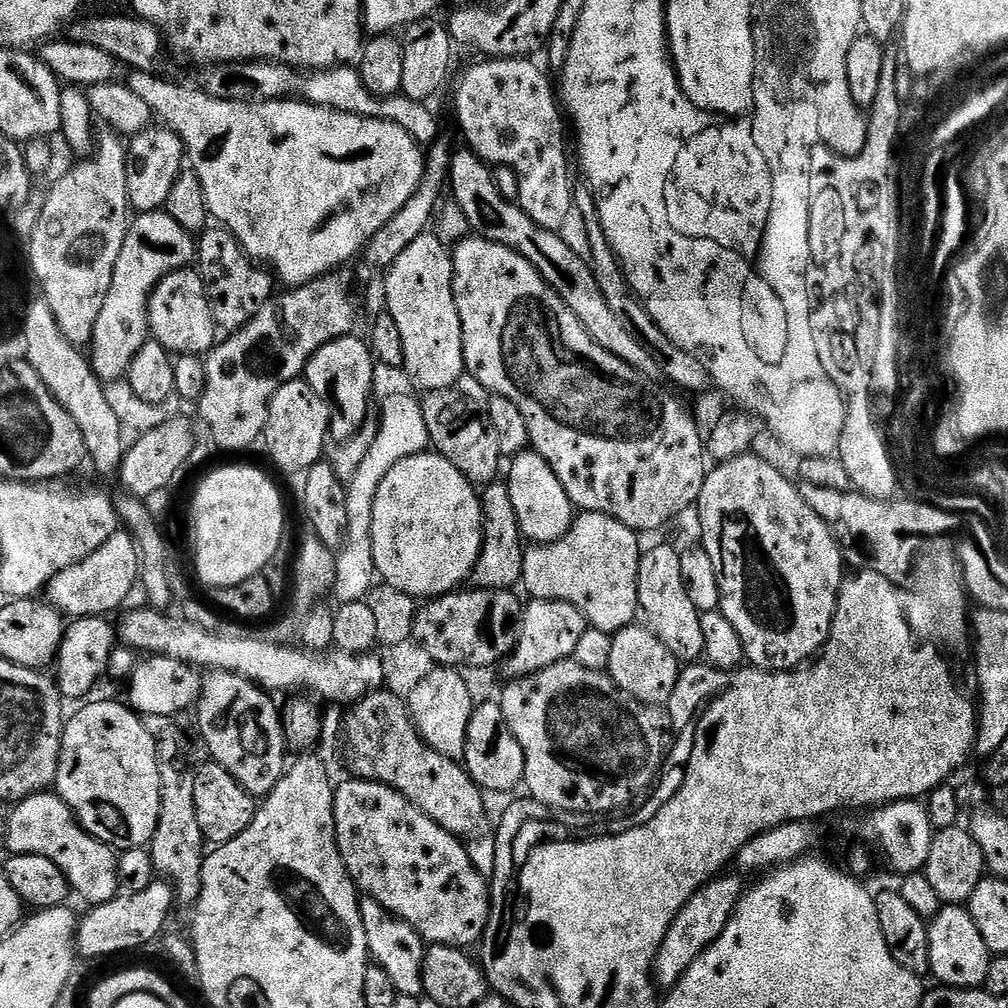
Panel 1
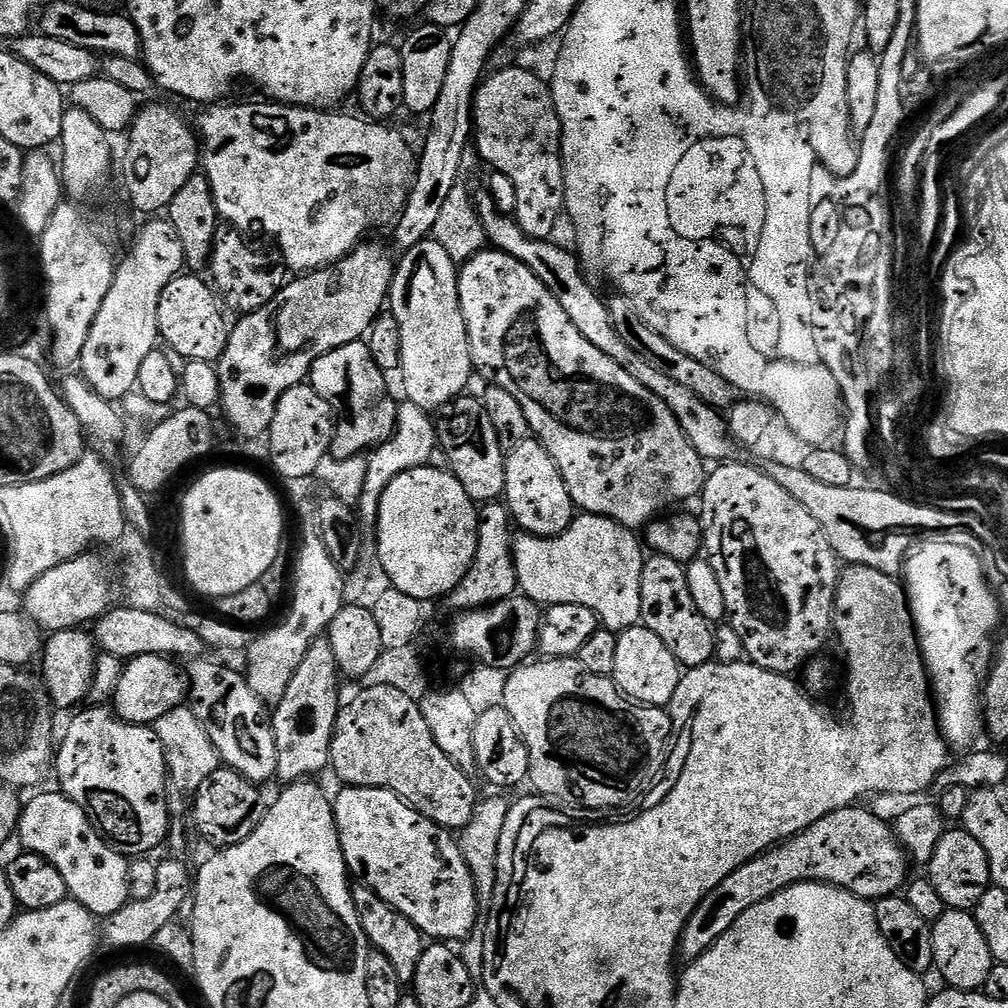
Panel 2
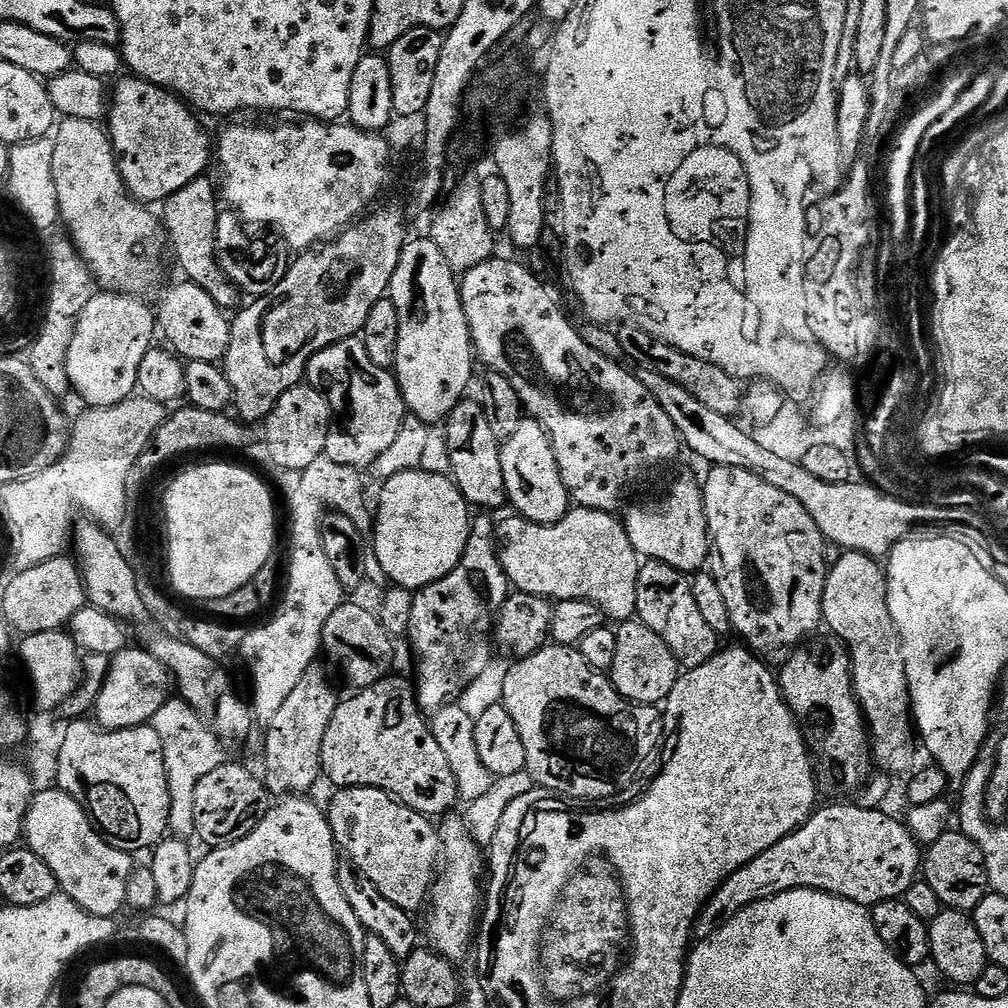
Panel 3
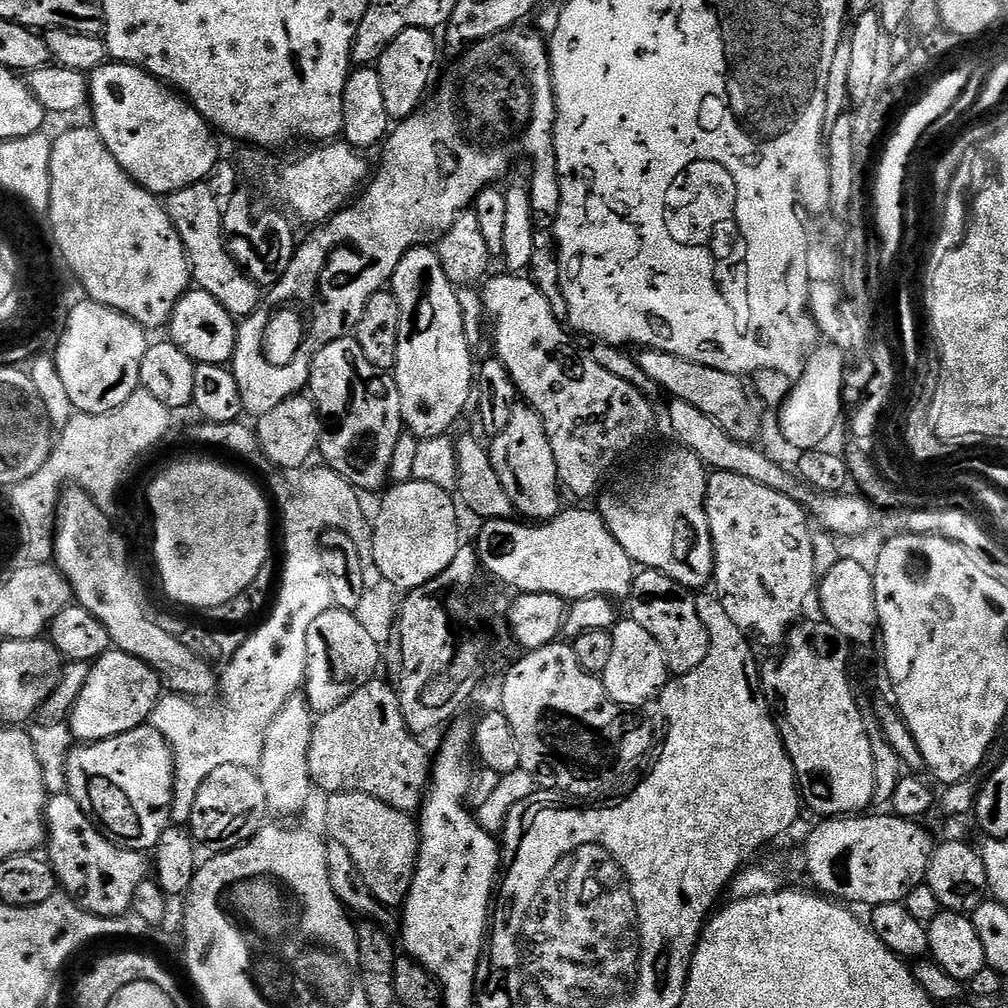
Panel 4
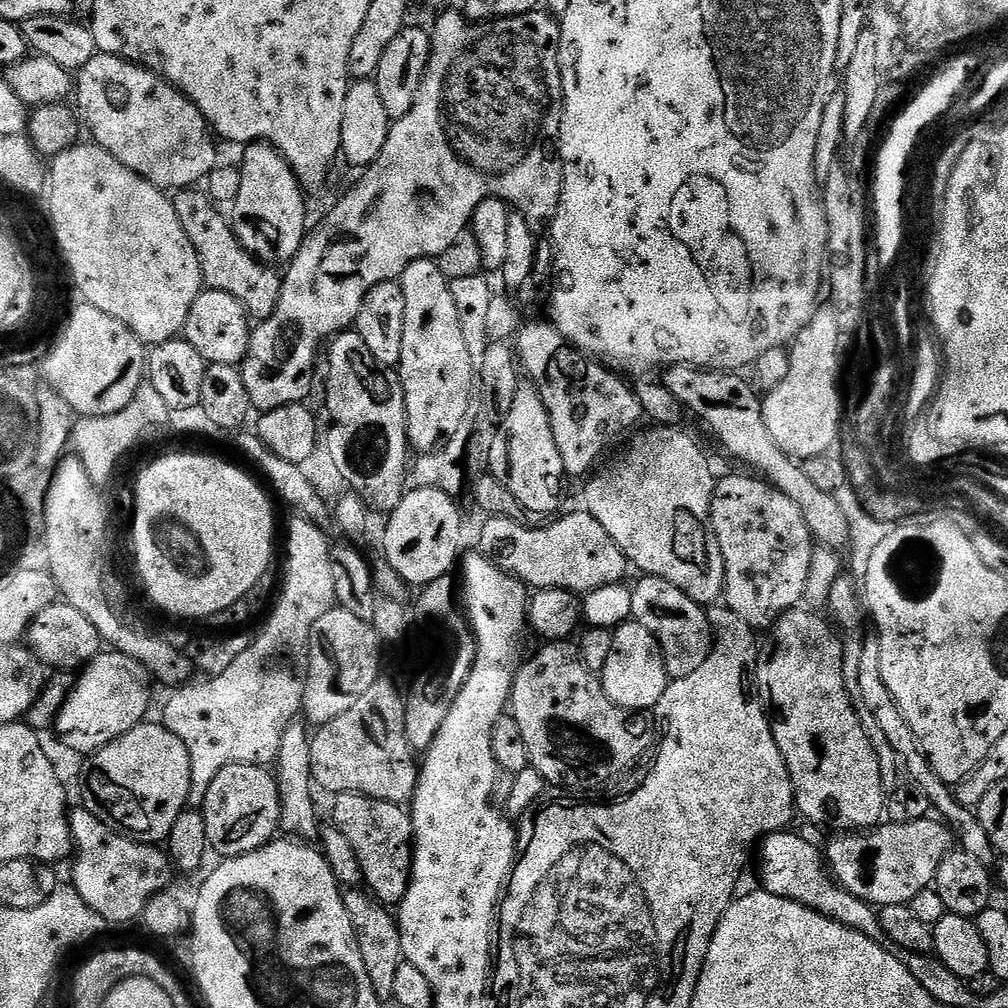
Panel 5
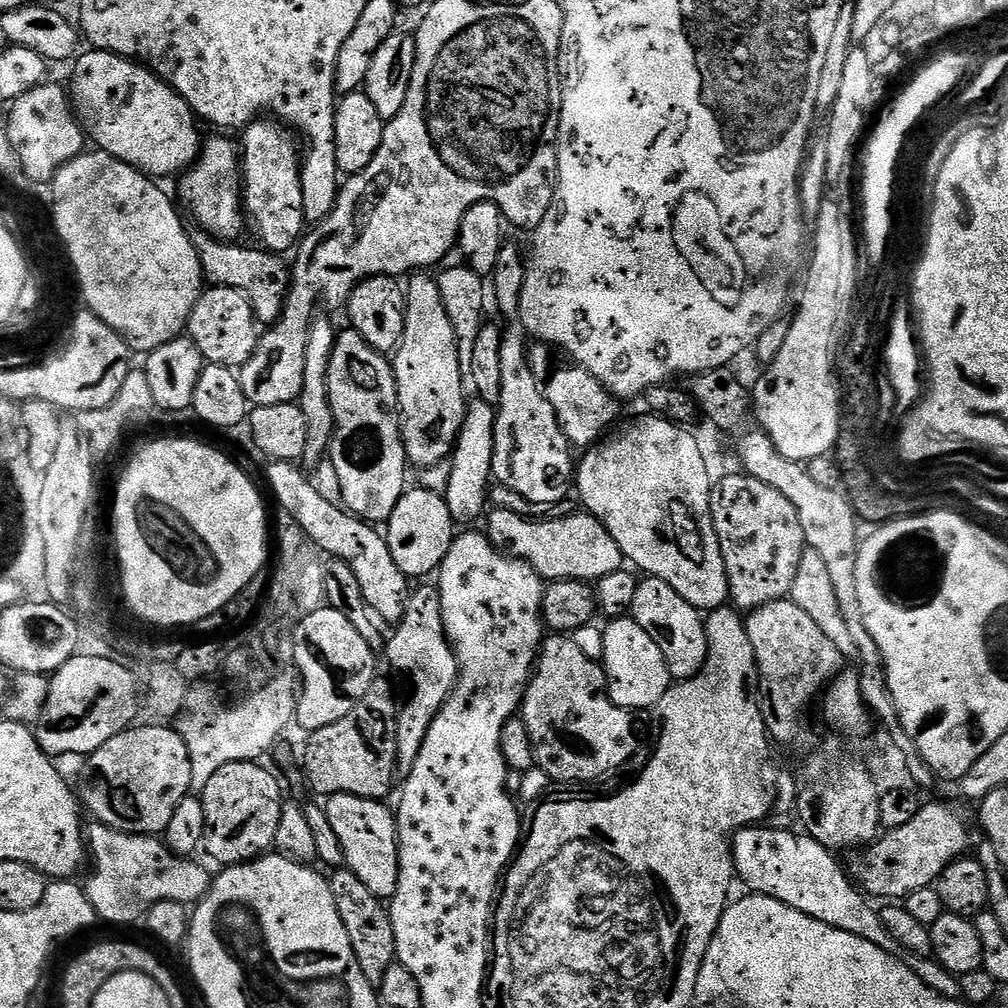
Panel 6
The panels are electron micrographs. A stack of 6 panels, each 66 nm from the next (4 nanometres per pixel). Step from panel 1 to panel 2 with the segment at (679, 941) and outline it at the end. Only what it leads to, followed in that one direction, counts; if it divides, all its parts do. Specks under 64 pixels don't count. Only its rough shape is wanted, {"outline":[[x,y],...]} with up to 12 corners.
{"outline":[[826,814],[706,894],[680,936],[700,956],[750,906],[801,882],[873,902],[910,857],[889,821]]}

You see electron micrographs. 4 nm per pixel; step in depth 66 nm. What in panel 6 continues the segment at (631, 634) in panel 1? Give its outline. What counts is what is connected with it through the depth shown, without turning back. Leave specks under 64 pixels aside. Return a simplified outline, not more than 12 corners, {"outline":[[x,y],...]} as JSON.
{"outline":[[631,615],[603,625],[608,697],[652,710],[673,683]]}

